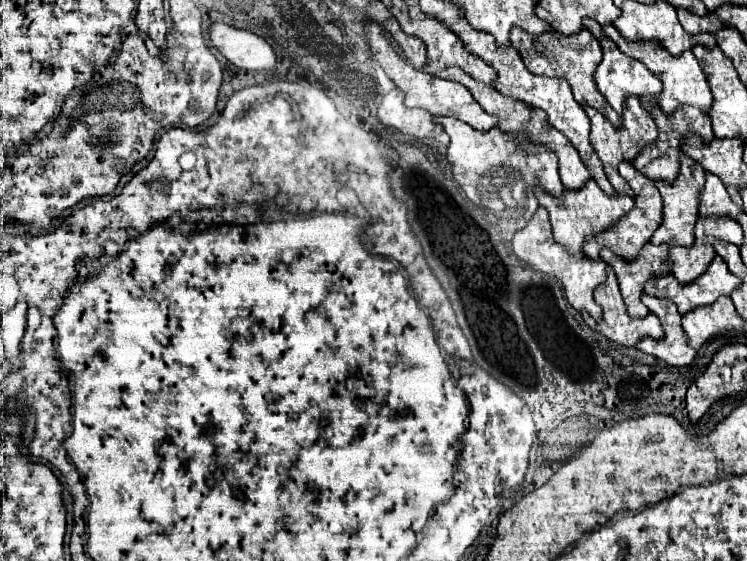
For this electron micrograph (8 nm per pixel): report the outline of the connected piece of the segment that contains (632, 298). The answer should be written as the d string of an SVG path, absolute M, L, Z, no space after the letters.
M650 242L646 244L646 248L642 248L642 252L638 254L638 260L626 262L626 260L616 260L612 256L610 250L602 250L600 258L608 262L608 266L616 272L618 284L620 284L620 292L626 304L626 312L632 318L644 318L648 316L648 308L640 302L642 290L646 280L650 278L664 278L668 274L672 274L672 260L670 260L670 246L668 244L660 244L660 246L652 246Z

